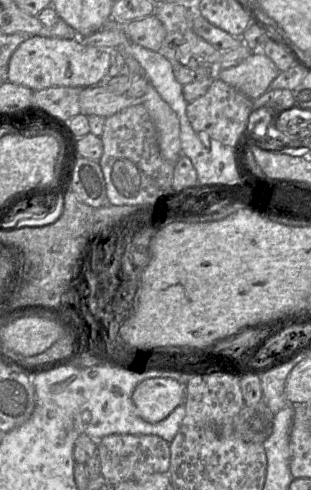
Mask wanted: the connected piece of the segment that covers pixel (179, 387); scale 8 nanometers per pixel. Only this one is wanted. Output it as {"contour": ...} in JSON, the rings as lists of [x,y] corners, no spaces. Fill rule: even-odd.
{"contour":[[[149,378],[135,387],[132,401],[137,414],[144,421],[155,424],[184,403],[185,395],[186,384],[171,378]]]}

